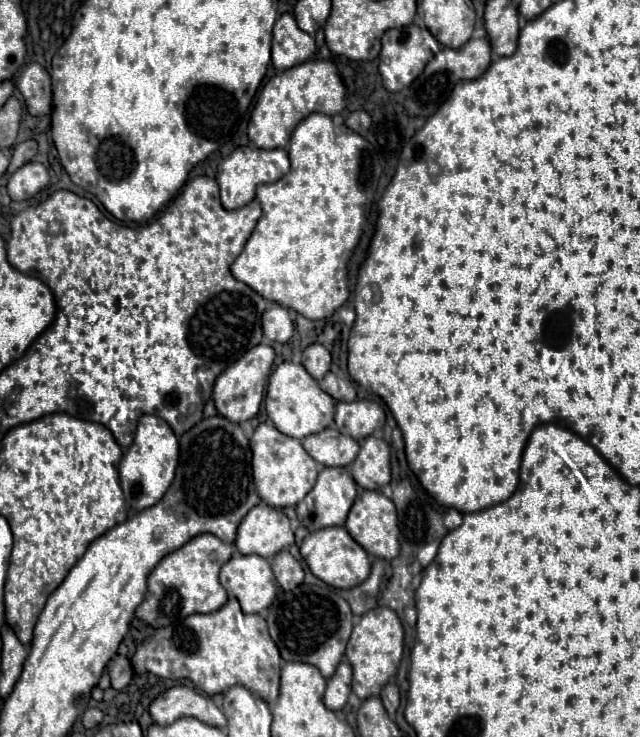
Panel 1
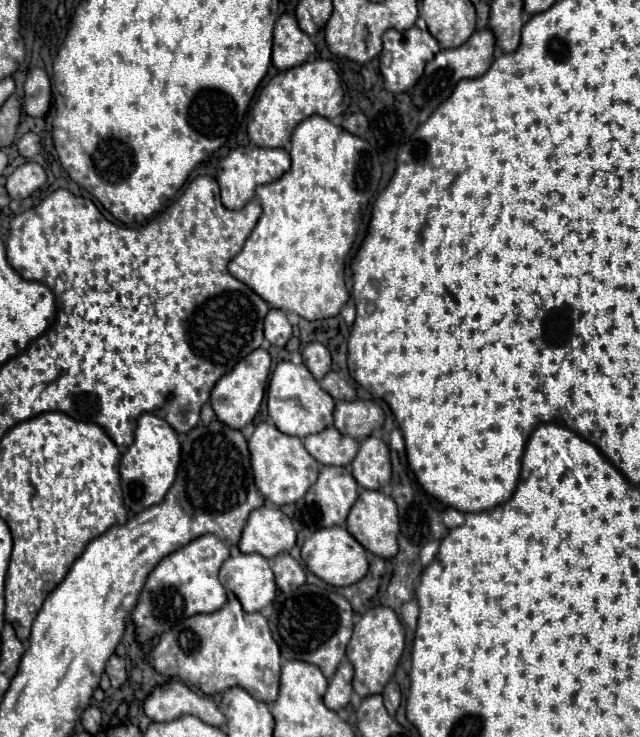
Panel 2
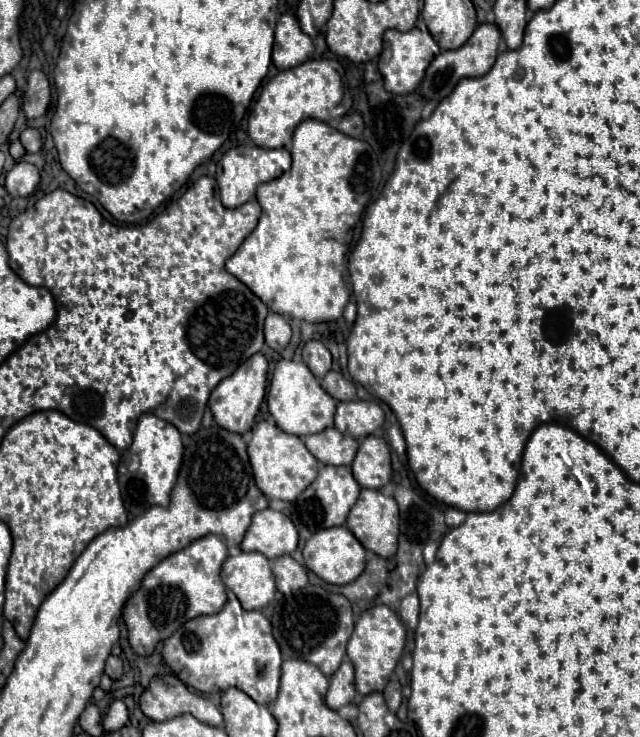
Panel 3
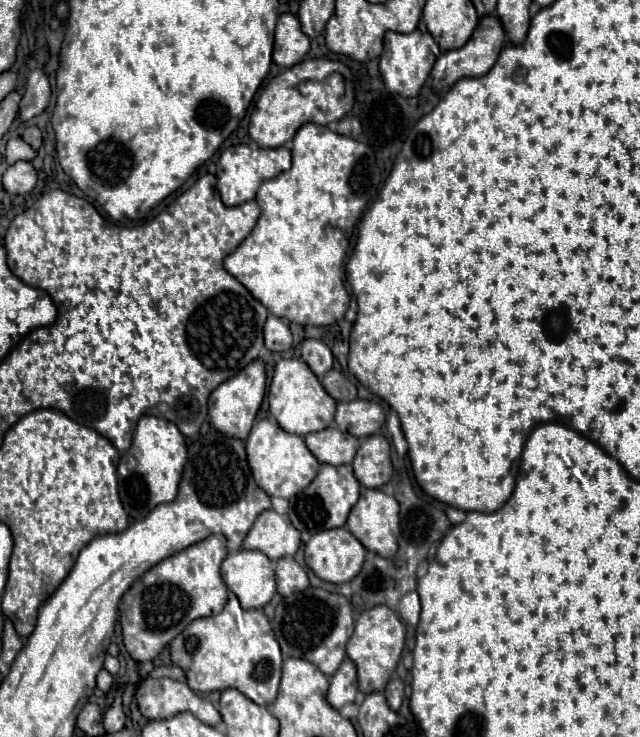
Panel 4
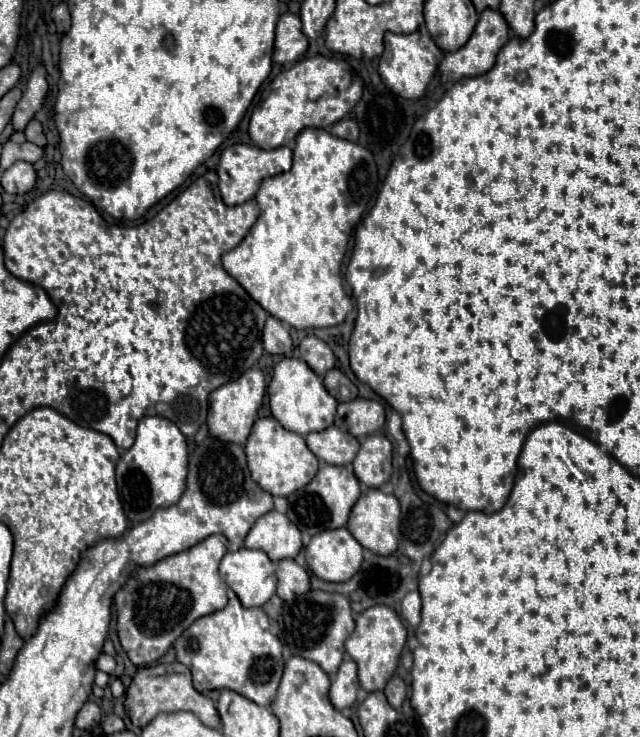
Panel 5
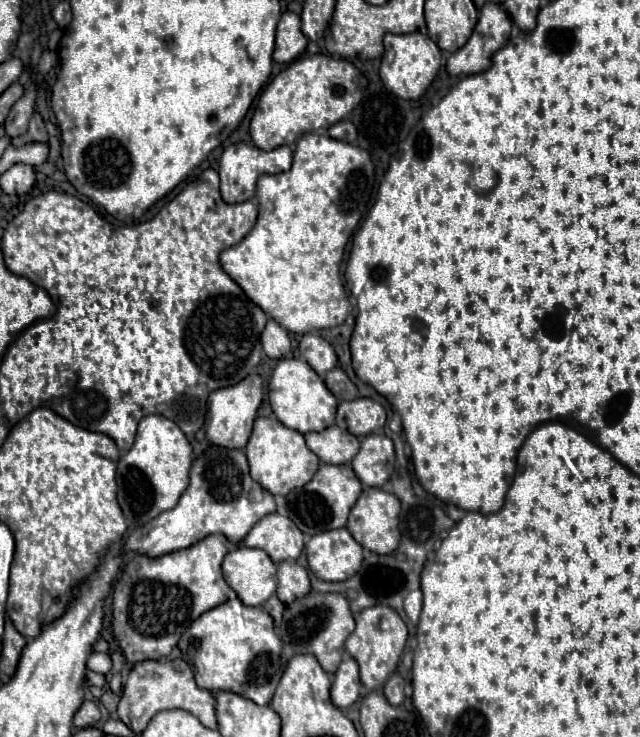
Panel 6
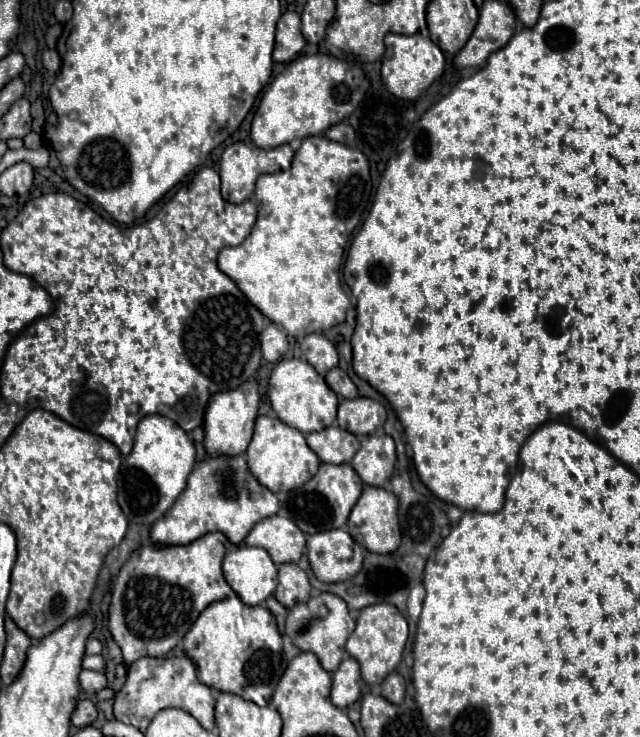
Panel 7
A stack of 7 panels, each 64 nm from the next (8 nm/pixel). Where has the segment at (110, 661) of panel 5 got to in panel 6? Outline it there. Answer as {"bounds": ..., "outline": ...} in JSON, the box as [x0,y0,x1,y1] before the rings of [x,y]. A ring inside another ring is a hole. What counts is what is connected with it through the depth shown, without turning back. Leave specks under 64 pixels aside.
{"bounds":[86,652,112,674],"outline":[[[94,652],[94,654],[90,654],[86,666],[88,666],[88,670],[94,670],[94,672],[100,672],[100,674],[106,674],[106,672],[112,668],[112,662],[110,662],[110,656],[108,656],[108,654]]]}

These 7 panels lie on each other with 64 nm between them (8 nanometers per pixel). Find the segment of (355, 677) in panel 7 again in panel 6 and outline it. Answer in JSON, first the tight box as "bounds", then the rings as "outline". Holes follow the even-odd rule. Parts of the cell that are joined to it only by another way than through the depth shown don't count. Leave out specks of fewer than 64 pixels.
{"bounds":[330,658,360,710],"outline":[[[354,658],[342,660],[340,668],[334,674],[330,696],[332,696],[332,702],[340,710],[352,706],[358,700],[358,696],[360,696],[360,676],[358,676],[358,664],[356,664]]]}

